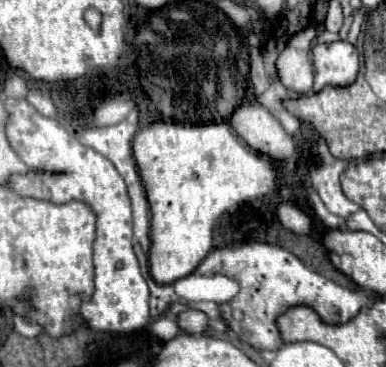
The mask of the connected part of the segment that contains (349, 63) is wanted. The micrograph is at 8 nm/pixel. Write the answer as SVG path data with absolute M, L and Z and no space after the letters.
M347 41L319 43L313 49L315 85L313 91L321 91L325 85L349 85L357 77L357 49Z

